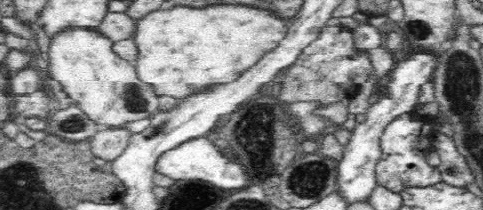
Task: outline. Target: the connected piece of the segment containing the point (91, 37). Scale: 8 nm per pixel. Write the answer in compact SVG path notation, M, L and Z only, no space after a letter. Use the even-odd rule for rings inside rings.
M68 25L67 28L59 28L50 37L49 50L46 59L50 78L58 80L74 101L83 109L83 112L95 120L102 127L121 127L123 122L133 122L133 120L143 120L151 114L159 111L159 94L154 86L143 82L137 75L134 63L127 62L114 51L114 42L95 28L85 28L79 25Z

